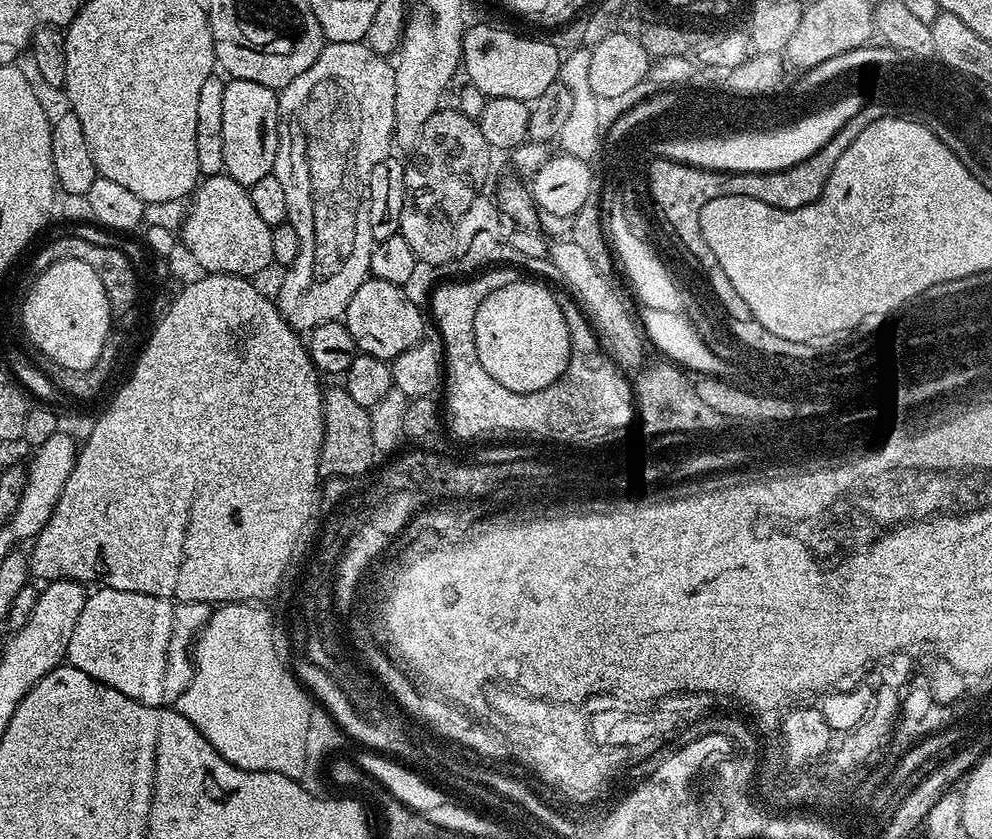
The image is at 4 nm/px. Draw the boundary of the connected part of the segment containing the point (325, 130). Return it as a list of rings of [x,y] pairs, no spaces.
[[[338,42],[337,44],[325,43],[322,54],[318,54],[318,58],[314,62],[314,66],[310,66],[310,70],[306,70],[306,74],[298,74],[298,78],[294,78],[294,82],[287,84],[279,93],[280,97],[280,141],[278,142],[278,154],[276,155],[276,167],[274,175],[278,178],[278,182],[282,182],[282,191],[286,194],[286,206],[288,207],[287,223],[294,226],[294,230],[298,230],[298,258],[294,258],[294,262],[287,265],[285,274],[285,282],[282,285],[281,294],[278,297],[278,307],[284,320],[292,328],[301,334],[311,333],[312,329],[317,328],[320,324],[325,324],[331,320],[340,320],[344,315],[346,306],[350,302],[350,298],[354,298],[354,290],[358,290],[358,286],[362,286],[362,282],[369,279],[370,273],[370,254],[368,248],[364,248],[364,244],[360,244],[360,248],[356,248],[356,240],[352,240],[352,236],[356,236],[356,218],[361,212],[370,214],[370,179],[368,172],[374,174],[374,166],[378,166],[378,162],[382,162],[390,155],[394,148],[394,133],[396,130],[396,119],[394,118],[394,94],[396,93],[396,69],[385,57],[379,56],[364,42],[355,44],[354,42]]]

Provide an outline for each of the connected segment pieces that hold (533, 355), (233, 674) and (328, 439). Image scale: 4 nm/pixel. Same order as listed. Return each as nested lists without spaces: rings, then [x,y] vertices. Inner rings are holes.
[[[526,278],[486,297],[474,318],[474,339],[481,350],[528,348],[528,372],[492,372],[495,381],[512,391],[534,392],[550,386],[567,370],[571,357],[571,331],[563,318],[557,293]]]
[[[252,602],[239,604],[221,604],[211,613],[211,616],[203,629],[195,637],[194,665],[195,672],[192,681],[184,693],[181,694],[174,707],[177,712],[184,715],[190,723],[202,733],[204,737],[234,766],[251,772],[273,772],[288,776],[291,780],[300,780],[304,776],[302,770],[305,765],[306,733],[308,721],[308,696],[309,691],[296,679],[290,671],[289,665],[280,661],[280,652],[276,649],[276,636],[272,633],[272,616],[267,612],[267,607],[257,606]]]
[[[342,386],[336,388],[328,388],[324,393],[324,445],[319,452],[319,474],[321,479],[333,478],[340,476],[346,479],[355,478],[366,473],[378,459],[378,453],[374,446],[373,431],[371,430],[371,411],[362,406],[358,406],[358,402],[354,402],[354,398],[350,398],[348,391]]]

